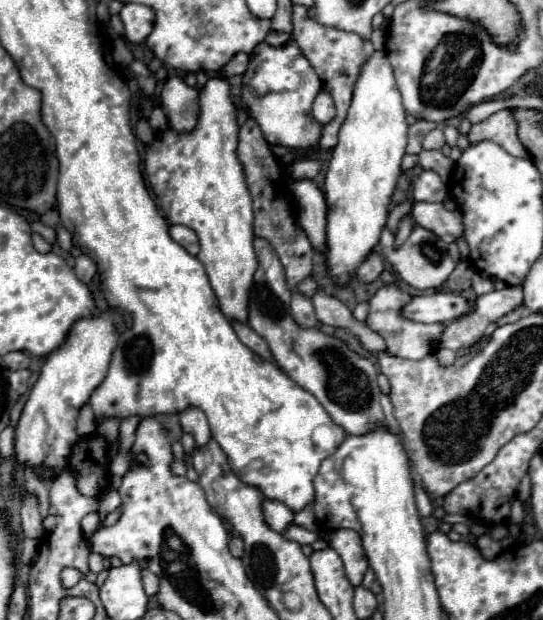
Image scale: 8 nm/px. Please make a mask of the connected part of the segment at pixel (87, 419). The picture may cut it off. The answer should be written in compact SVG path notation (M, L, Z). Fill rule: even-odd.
M83 405L77 415L77 433L79 435L95 435L97 433L97 427L93 423L93 409L89 409L89 405Z

